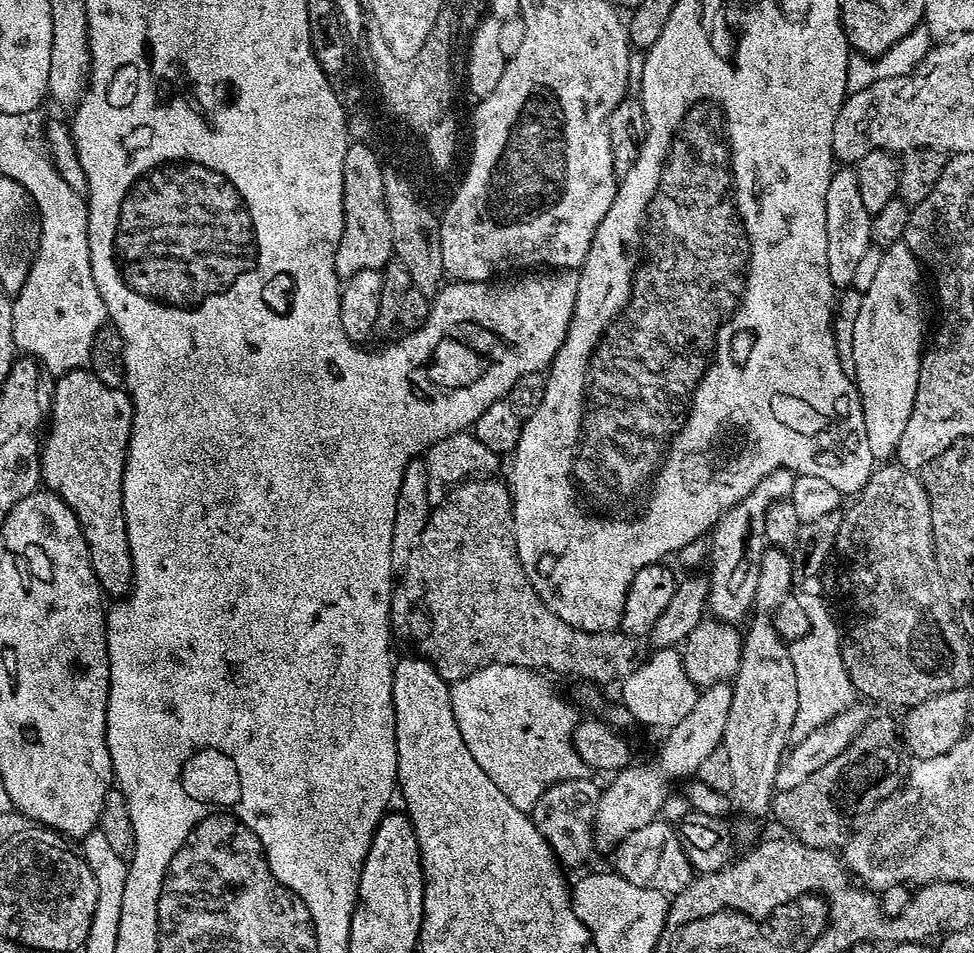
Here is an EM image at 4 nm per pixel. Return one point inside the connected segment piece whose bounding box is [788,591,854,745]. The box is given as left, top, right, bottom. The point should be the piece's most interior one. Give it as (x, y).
(824, 689)

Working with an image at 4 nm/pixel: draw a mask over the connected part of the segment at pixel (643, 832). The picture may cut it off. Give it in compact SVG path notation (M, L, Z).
M657 818L646 826L635 828L614 849L616 855L615 871L626 877L636 886L646 886L658 890L669 897L676 896L694 879L692 861L684 853L677 829L673 825Z

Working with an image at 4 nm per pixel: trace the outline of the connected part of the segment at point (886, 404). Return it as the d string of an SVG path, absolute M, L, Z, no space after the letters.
M902 242L883 249L874 282L862 293L858 322L854 322L854 366L851 375L856 381L856 389L860 395L860 405L866 422L866 442L870 442L870 454L876 462L888 462L895 457L898 442L906 431L906 422L910 422L910 410L914 410L920 357L926 347L924 300L920 297L920 272L922 273L920 261Z

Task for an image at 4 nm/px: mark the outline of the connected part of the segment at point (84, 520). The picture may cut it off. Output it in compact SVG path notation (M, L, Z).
M87 367L75 368L69 372L61 372L55 377L54 387L52 389L52 414L46 425L46 435L42 440L40 450L40 478L43 487L47 491L58 494L58 498L62 498L62 502L66 502L66 506L70 506L70 510L76 512L78 522L82 526L82 534L88 543L88 553L90 554L90 562L92 569L96 575L96 580L100 583L101 593L105 597L123 598L132 590L132 559L130 558L130 542L126 538L126 518L124 517L124 507L122 506L122 478L124 477L124 459L128 453L128 443L130 442L130 434L132 433L132 400L128 397L127 391L123 387L111 388L102 383L101 380L93 374Z

